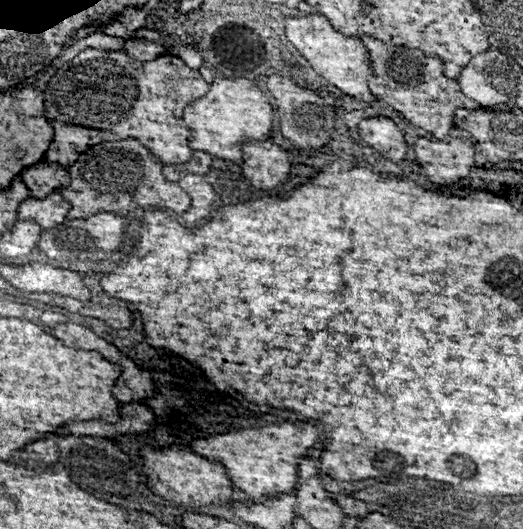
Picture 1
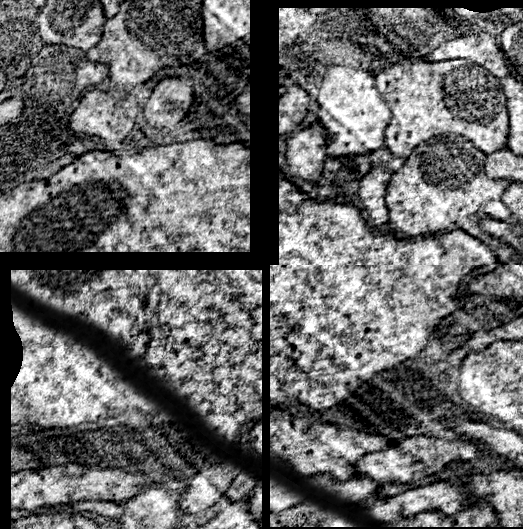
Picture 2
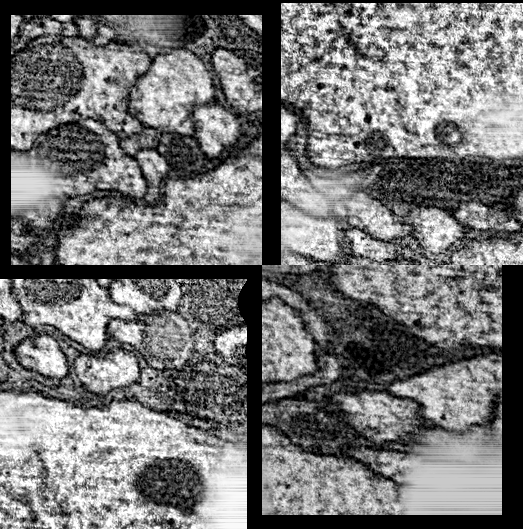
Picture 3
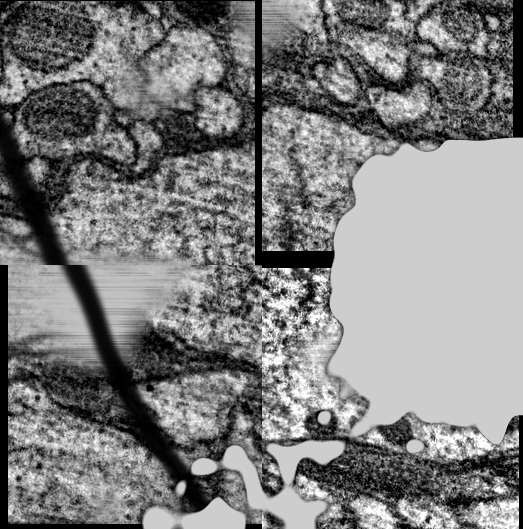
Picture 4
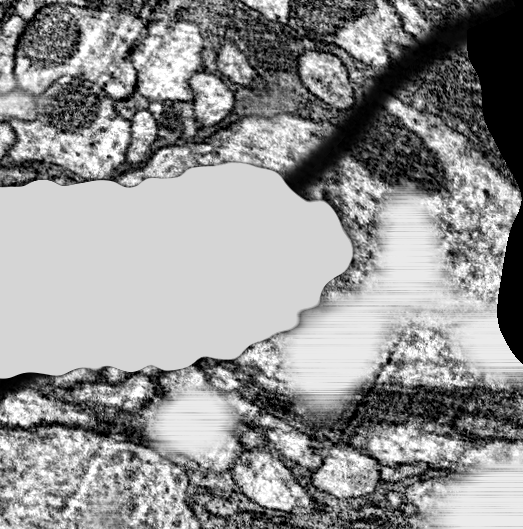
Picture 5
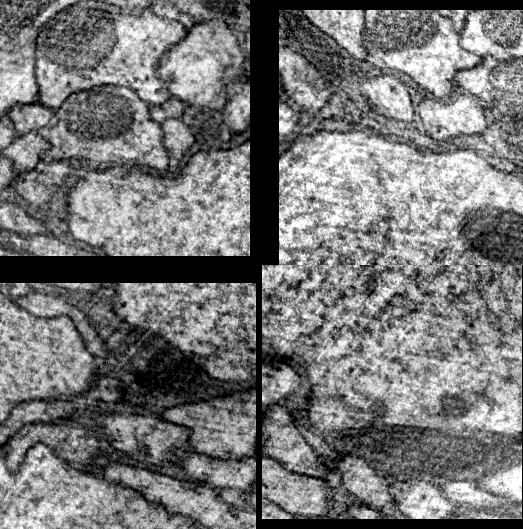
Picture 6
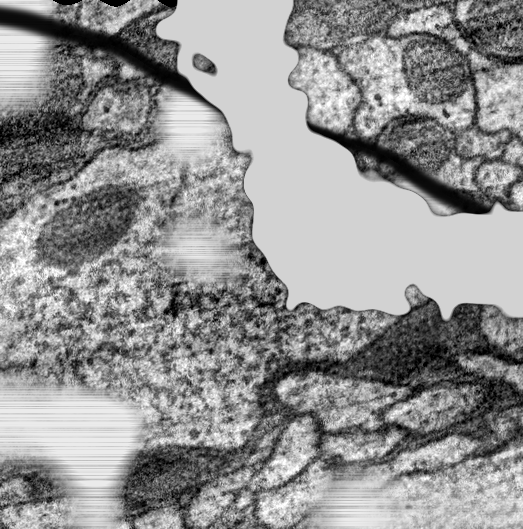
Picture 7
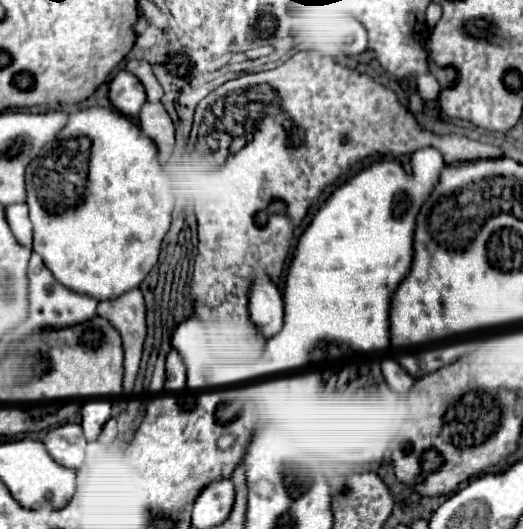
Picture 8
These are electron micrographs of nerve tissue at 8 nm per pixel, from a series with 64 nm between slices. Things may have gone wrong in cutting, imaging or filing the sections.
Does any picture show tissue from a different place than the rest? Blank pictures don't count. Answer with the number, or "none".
8

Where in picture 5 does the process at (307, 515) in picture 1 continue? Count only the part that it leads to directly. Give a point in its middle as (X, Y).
(186, 385)

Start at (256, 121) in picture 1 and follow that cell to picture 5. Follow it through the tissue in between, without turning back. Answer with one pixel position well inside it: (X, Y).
(172, 54)

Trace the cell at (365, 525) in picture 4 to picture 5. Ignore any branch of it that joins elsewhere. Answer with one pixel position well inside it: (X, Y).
(347, 473)

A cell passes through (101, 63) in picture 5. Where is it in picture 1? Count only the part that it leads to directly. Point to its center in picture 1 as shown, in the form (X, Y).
(101, 96)

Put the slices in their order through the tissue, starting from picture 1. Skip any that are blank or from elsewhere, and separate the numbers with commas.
1, 4, 3, 6, 7, 2, 5

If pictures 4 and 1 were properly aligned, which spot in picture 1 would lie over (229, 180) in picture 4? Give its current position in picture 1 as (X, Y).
(278, 228)

